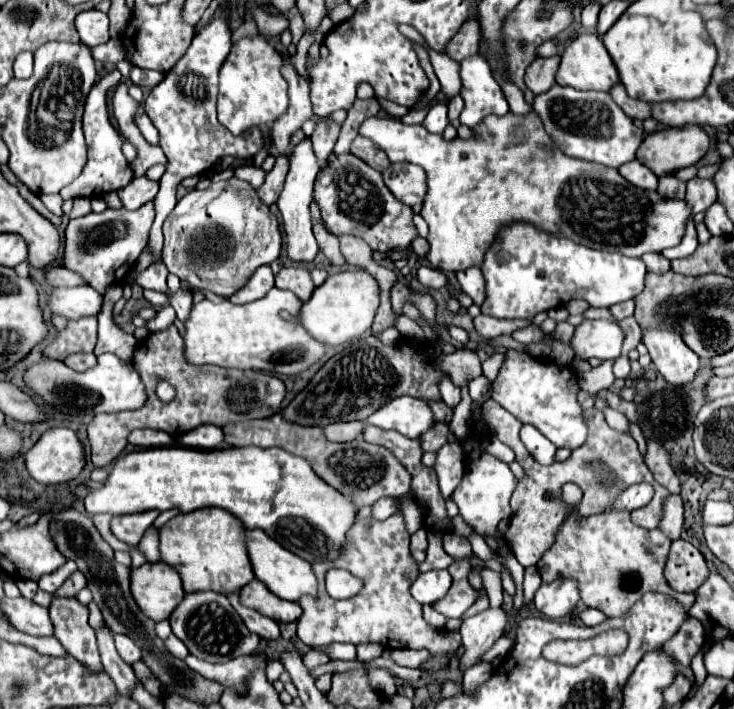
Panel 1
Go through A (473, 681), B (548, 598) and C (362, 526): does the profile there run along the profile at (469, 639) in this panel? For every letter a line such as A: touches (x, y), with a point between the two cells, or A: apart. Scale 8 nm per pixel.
A: touches (471, 665)
B: apart
C: touches (461, 640)

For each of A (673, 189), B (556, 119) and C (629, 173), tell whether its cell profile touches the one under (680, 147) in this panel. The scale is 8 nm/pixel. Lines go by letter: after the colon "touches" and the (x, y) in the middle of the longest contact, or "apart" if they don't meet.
A: touches (666, 174)
B: touches (639, 145)
C: touches (647, 167)

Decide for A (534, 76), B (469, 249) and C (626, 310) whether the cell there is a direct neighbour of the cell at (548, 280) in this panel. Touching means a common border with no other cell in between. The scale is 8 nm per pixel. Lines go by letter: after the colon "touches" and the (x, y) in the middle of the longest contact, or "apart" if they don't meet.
A: apart
B: touches (556, 234)
C: touches (620, 301)

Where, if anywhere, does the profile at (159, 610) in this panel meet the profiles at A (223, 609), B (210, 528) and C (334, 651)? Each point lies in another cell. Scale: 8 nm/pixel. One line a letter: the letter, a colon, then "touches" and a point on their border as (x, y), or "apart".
A: touches (178, 605)
B: touches (178, 573)
C: apart

